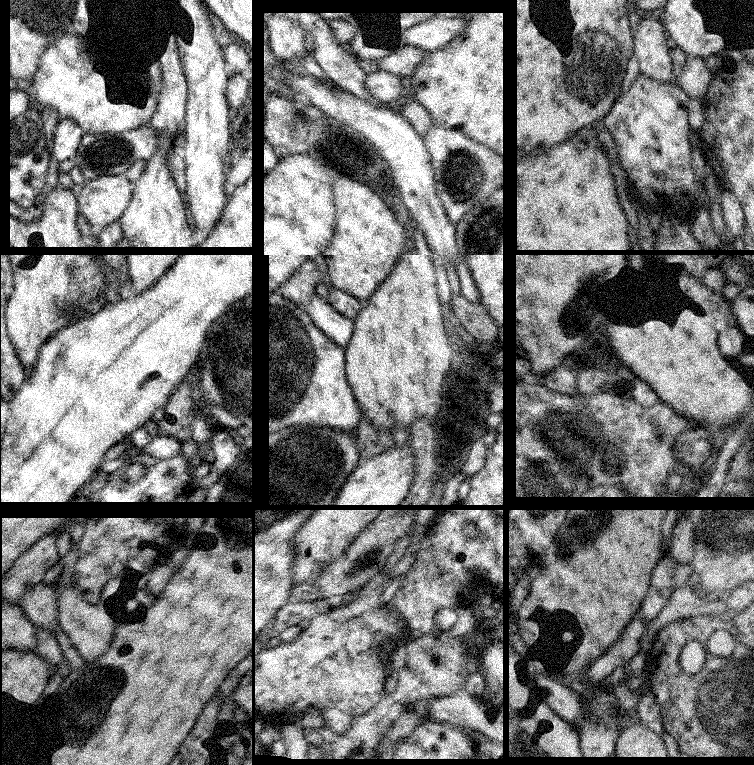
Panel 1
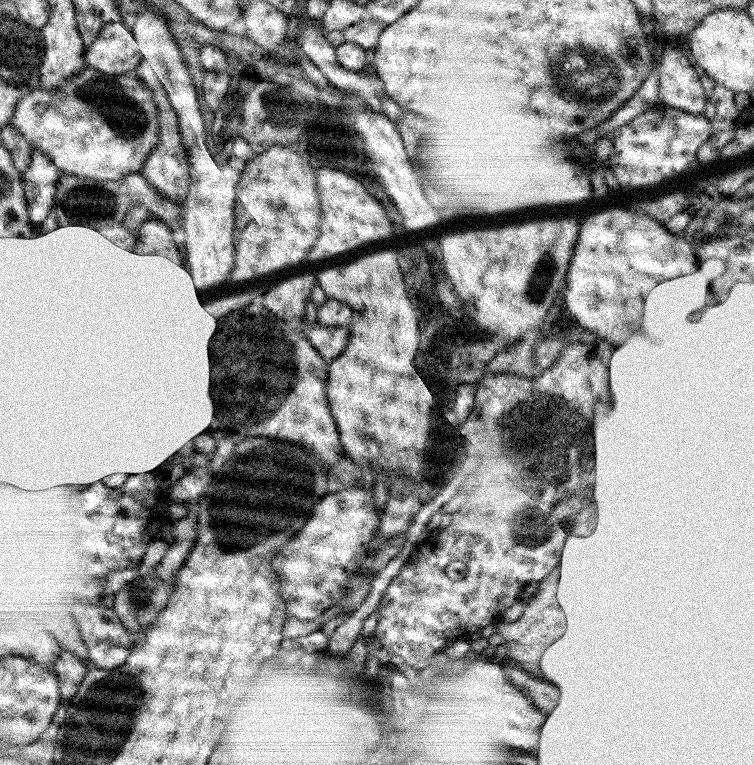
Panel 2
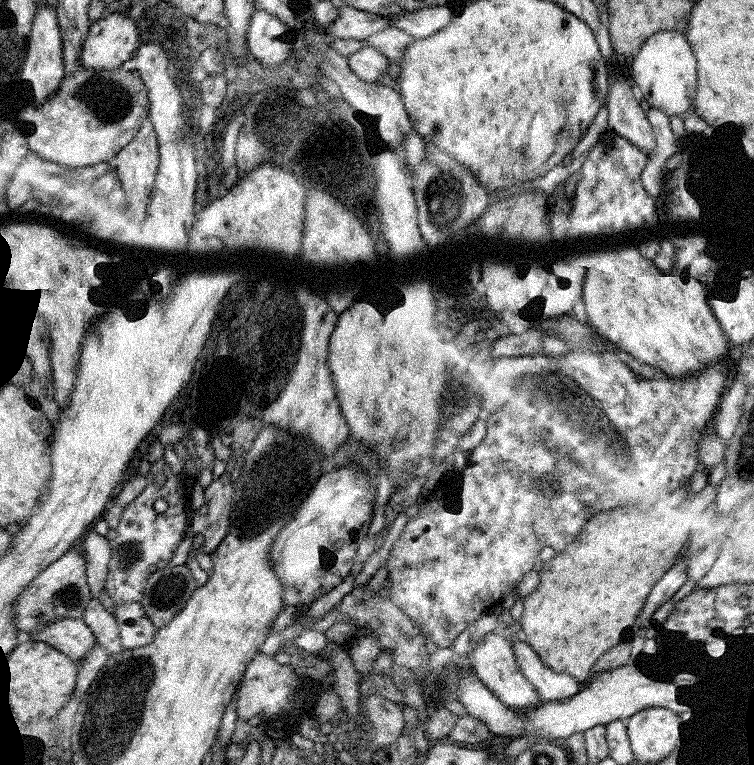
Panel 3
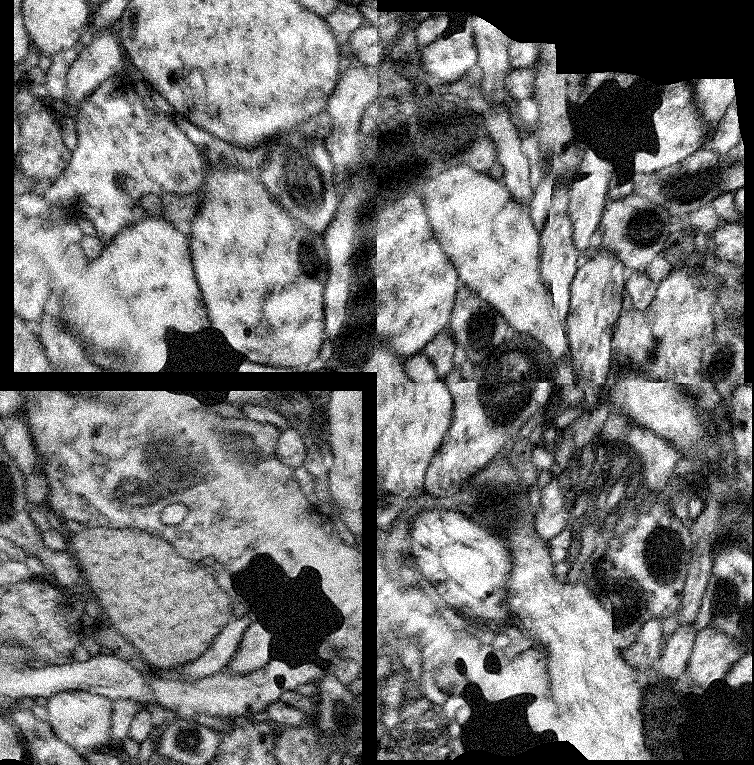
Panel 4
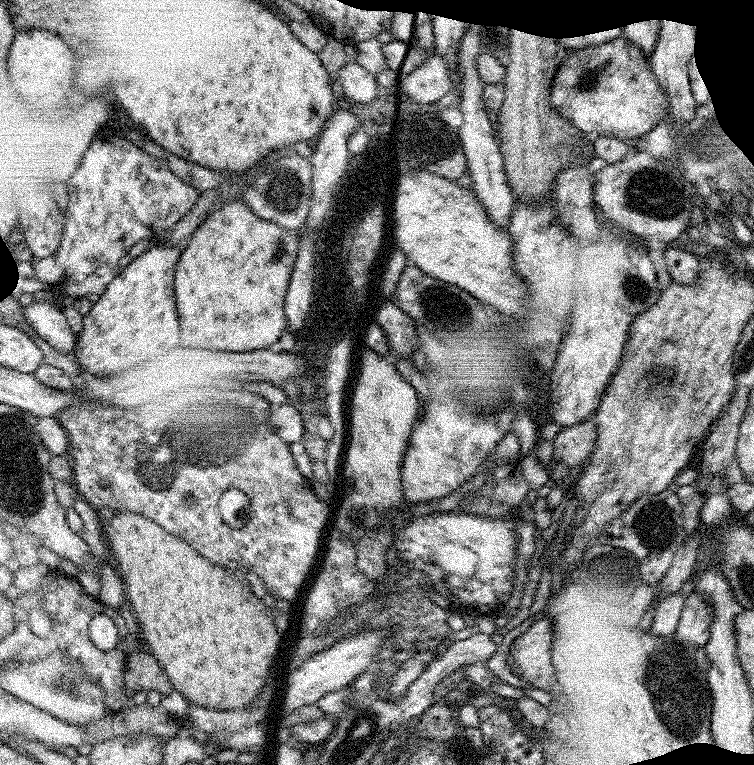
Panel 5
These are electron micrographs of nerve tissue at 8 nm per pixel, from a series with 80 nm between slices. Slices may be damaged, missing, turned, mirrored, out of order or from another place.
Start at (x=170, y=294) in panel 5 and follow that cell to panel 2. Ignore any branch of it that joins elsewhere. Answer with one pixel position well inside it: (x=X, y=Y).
(x=629, y=278)

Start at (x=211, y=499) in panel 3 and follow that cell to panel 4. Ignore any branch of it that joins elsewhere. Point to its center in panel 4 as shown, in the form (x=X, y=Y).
(x=551, y=519)

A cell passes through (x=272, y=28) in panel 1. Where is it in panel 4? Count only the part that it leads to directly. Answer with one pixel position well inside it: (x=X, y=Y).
(x=446, y=60)

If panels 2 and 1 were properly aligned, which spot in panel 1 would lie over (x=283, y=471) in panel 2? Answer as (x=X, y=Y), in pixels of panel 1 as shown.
(x=310, y=460)

